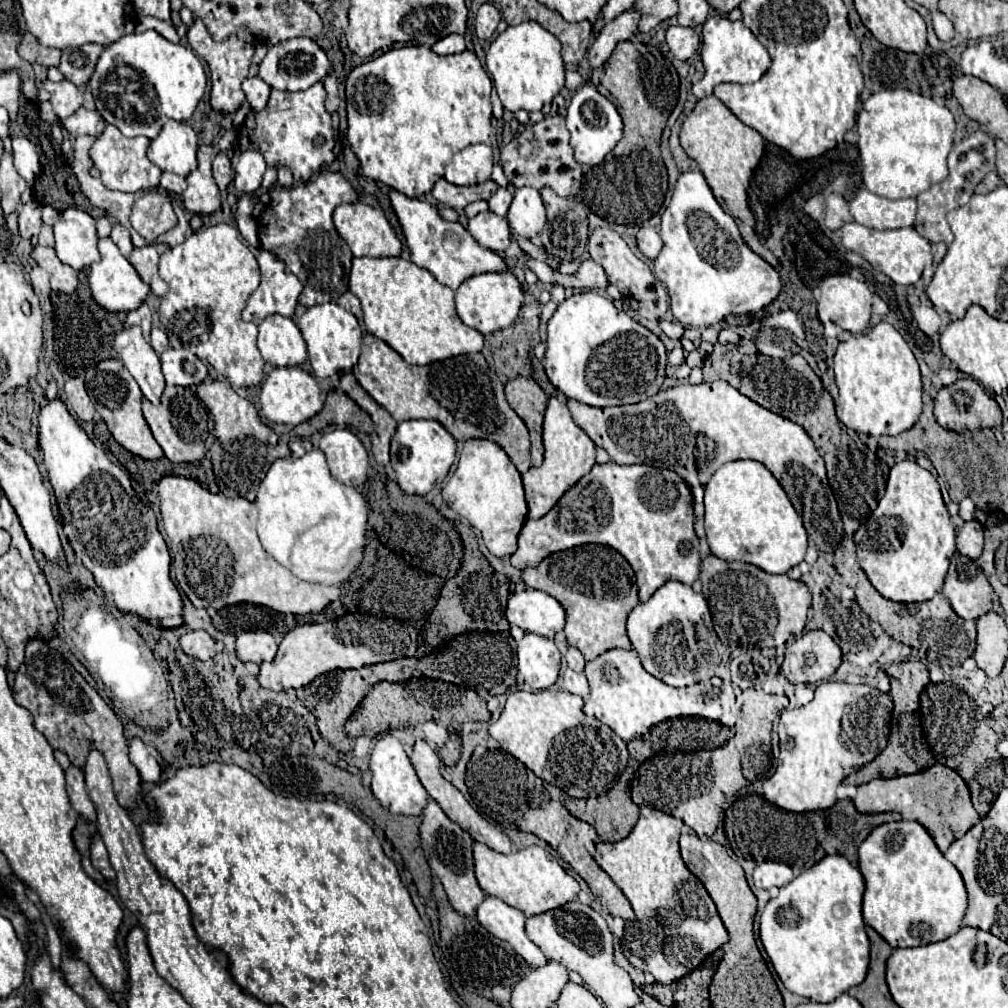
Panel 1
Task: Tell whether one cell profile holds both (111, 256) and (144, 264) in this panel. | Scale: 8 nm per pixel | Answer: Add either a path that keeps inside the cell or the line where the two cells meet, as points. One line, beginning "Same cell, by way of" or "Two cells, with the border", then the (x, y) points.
Two cells, with the border (128, 258), (129, 263), (133, 265), (143, 283), (149, 285), (150, 294)

